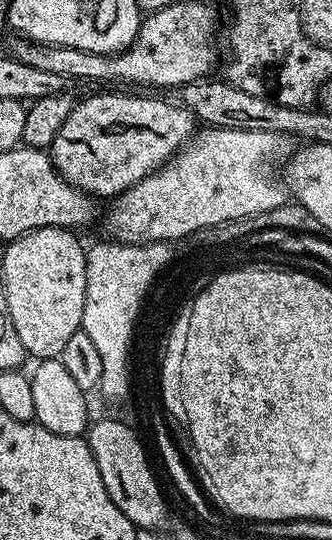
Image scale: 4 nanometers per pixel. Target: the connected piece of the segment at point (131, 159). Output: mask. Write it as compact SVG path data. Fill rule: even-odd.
M141 92L129 93L133 94L93 94L82 102L78 101L71 116L63 120L63 128L59 128L51 147L53 166L63 176L63 180L97 200L112 200L147 175L154 174L195 134L193 115L176 101L164 102L161 98L144 98L137 94Z

